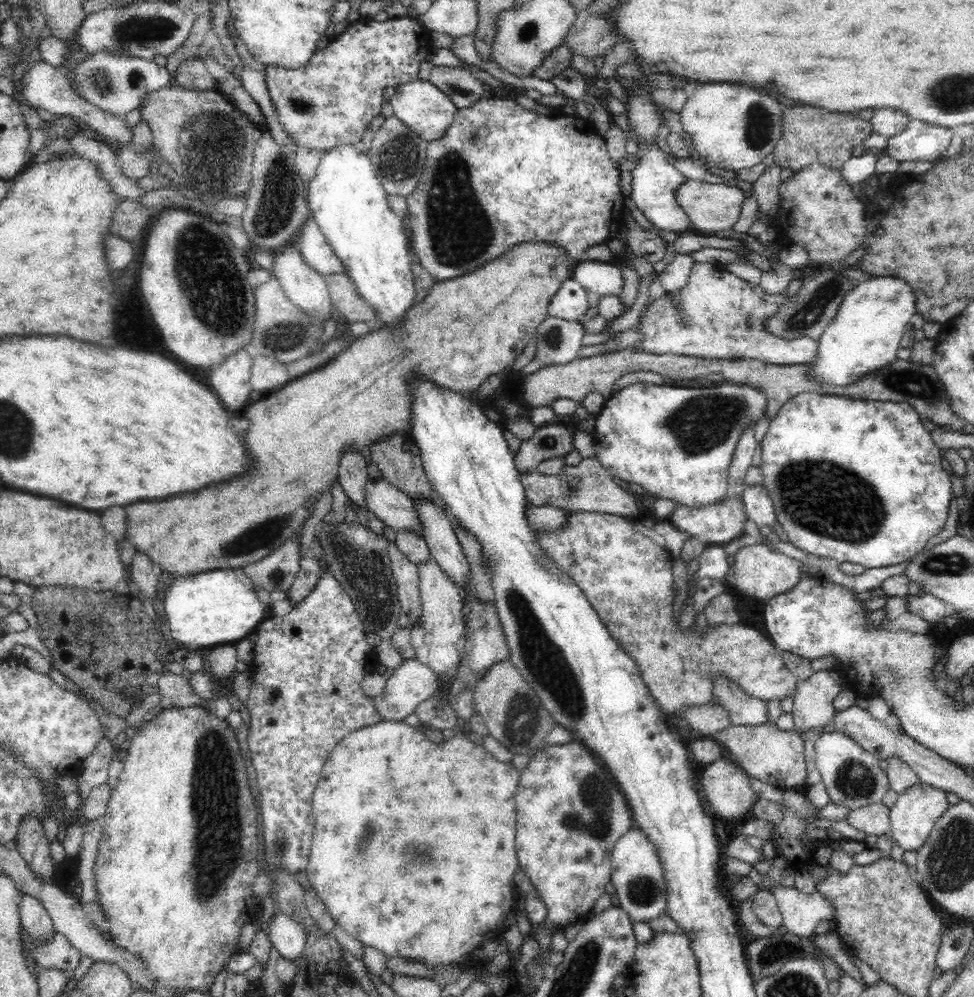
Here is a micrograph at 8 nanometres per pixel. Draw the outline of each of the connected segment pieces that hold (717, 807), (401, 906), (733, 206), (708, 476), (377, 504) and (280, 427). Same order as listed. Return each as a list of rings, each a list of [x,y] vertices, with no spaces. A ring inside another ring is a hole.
[[[727,758],[705,766],[701,775],[706,800],[720,818],[750,816],[754,790],[748,777]]]
[[[380,721],[379,723],[368,725],[364,728],[356,729],[354,732],[348,733],[340,742],[336,745],[336,748],[332,749],[328,760],[324,763],[323,771],[321,772],[320,782],[318,782],[316,788],[316,792],[314,792],[314,798],[312,799],[311,805],[313,808],[313,813],[316,814],[316,822],[314,827],[314,832],[310,847],[310,856],[307,864],[306,875],[309,879],[310,885],[315,889],[317,896],[319,896],[322,903],[326,905],[326,909],[332,915],[332,919],[335,924],[340,924],[340,927],[348,933],[352,939],[358,940],[362,945],[370,946],[386,955],[386,957],[390,958],[400,958],[407,959],[408,961],[418,961],[422,963],[422,965],[428,968],[448,968],[448,967],[456,967],[462,966],[464,970],[470,970],[474,976],[476,976],[476,980],[480,978],[480,974],[484,972],[484,964],[476,964],[474,960],[472,960],[472,952],[476,950],[476,948],[482,947],[482,942],[488,942],[488,940],[492,940],[492,938],[496,938],[498,936],[498,932],[502,932],[500,928],[502,928],[502,924],[504,924],[504,918],[510,914],[510,912],[514,912],[514,908],[516,908],[516,902],[518,902],[518,898],[516,898],[516,894],[514,894],[514,886],[512,886],[512,882],[508,882],[508,880],[512,880],[514,878],[514,873],[518,870],[518,857],[516,856],[516,850],[514,850],[514,834],[516,834],[516,807],[515,807],[515,792],[517,791],[517,786],[519,783],[521,772],[514,767],[512,762],[504,763],[504,761],[499,761],[496,757],[488,752],[487,749],[480,744],[474,744],[474,742],[470,742],[468,737],[463,734],[456,732],[456,734],[450,739],[444,739],[442,744],[434,744],[434,742],[430,742],[430,740],[426,740],[424,736],[422,736],[422,732],[418,732],[416,727],[410,726],[408,724],[404,724],[404,721]],[[392,818],[394,818],[394,822],[402,822],[402,828],[404,828],[404,822],[406,822],[406,832],[392,832]],[[368,824],[374,824],[382,834],[386,834],[386,836],[358,836]]]
[[[687,179],[676,190],[676,202],[684,209],[692,223],[691,230],[697,234],[709,234],[719,230],[732,229],[740,217],[744,191],[726,183],[710,183],[703,180]]]
[[[636,382],[630,386],[622,388],[605,400],[602,410],[598,411],[595,432],[593,435],[594,446],[596,446],[596,459],[602,464],[613,477],[620,477],[627,483],[640,485],[646,492],[670,501],[677,505],[685,507],[704,507],[720,503],[727,498],[727,478],[730,464],[736,449],[736,443],[743,436],[745,429],[751,425],[756,425],[766,412],[766,395],[758,387],[752,387],[752,384],[724,384],[716,388],[670,388],[670,386],[654,386],[649,382]]]
[[[368,479],[364,488],[367,509],[375,514],[394,532],[414,531],[423,534],[414,502],[404,495],[396,486],[389,484],[388,479]]]
[[[522,242],[514,248],[510,248],[506,254],[502,254],[500,258],[484,264],[482,268],[466,274],[466,276],[452,277],[452,280],[446,282],[437,281],[433,284],[430,292],[424,297],[424,300],[415,303],[408,308],[404,319],[394,328],[381,327],[372,332],[368,332],[363,337],[356,339],[346,350],[335,355],[326,364],[316,370],[312,370],[293,380],[281,389],[273,390],[264,394],[261,400],[252,402],[244,408],[242,412],[246,412],[246,418],[250,422],[250,430],[248,430],[248,440],[252,440],[252,448],[256,448],[256,460],[264,460],[264,472],[260,472],[260,476],[248,476],[248,480],[240,480],[240,484],[224,484],[224,488],[204,488],[204,492],[192,492],[192,494],[184,494],[184,496],[174,496],[174,500],[164,500],[164,502],[138,502],[126,508],[126,536],[128,542],[132,542],[132,546],[138,552],[144,552],[152,564],[160,564],[160,568],[168,574],[178,574],[178,576],[190,576],[190,574],[200,574],[207,572],[212,568],[234,568],[244,569],[247,565],[263,560],[268,553],[275,548],[284,544],[309,518],[312,514],[312,508],[318,502],[321,491],[325,489],[331,490],[334,481],[338,480],[337,471],[340,462],[341,452],[344,449],[356,449],[368,456],[367,449],[376,444],[380,438],[388,438],[392,434],[403,434],[408,432],[410,418],[409,406],[411,400],[407,394],[407,384],[416,376],[423,376],[424,379],[432,380],[438,387],[451,388],[452,391],[460,393],[472,392],[491,374],[502,372],[505,376],[510,377],[511,364],[522,354],[524,348],[528,344],[528,340],[532,339],[536,334],[540,323],[546,318],[548,304],[552,296],[559,290],[560,285],[570,279],[570,260],[568,260],[568,252],[560,246],[552,246],[546,242]]]

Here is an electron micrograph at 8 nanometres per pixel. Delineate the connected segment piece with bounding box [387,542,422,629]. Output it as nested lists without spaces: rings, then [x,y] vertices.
[[[395,542],[389,543],[387,551],[391,561],[392,574],[397,584],[396,590],[402,615],[408,616],[407,628],[410,629],[422,616],[417,566],[398,549]]]

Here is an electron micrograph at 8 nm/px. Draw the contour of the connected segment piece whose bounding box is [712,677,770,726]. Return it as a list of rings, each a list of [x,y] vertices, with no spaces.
[[[716,677],[712,687],[713,696],[718,698],[730,716],[734,726],[758,726],[767,723],[768,715],[764,701],[746,694],[744,688],[728,677]]]

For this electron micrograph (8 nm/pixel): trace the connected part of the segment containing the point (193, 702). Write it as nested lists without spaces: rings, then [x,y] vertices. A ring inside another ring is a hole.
[[[165,669],[157,682],[156,689],[159,696],[164,698],[166,708],[200,707],[201,698],[194,693],[184,674],[175,675]]]

